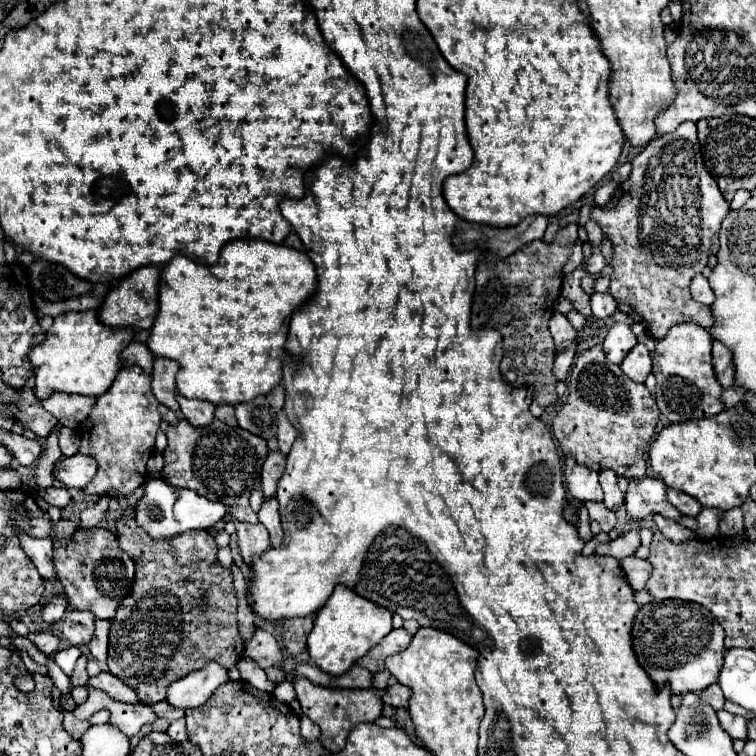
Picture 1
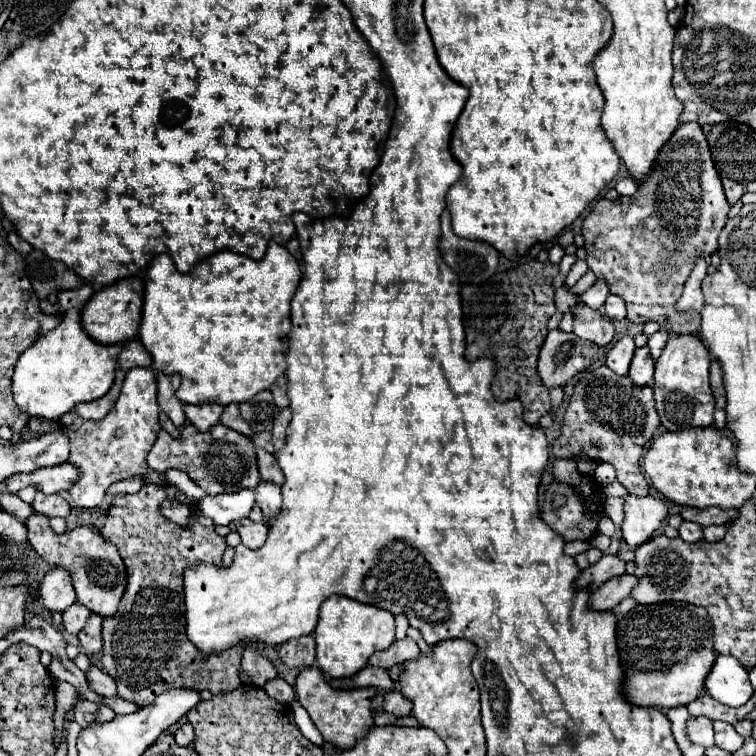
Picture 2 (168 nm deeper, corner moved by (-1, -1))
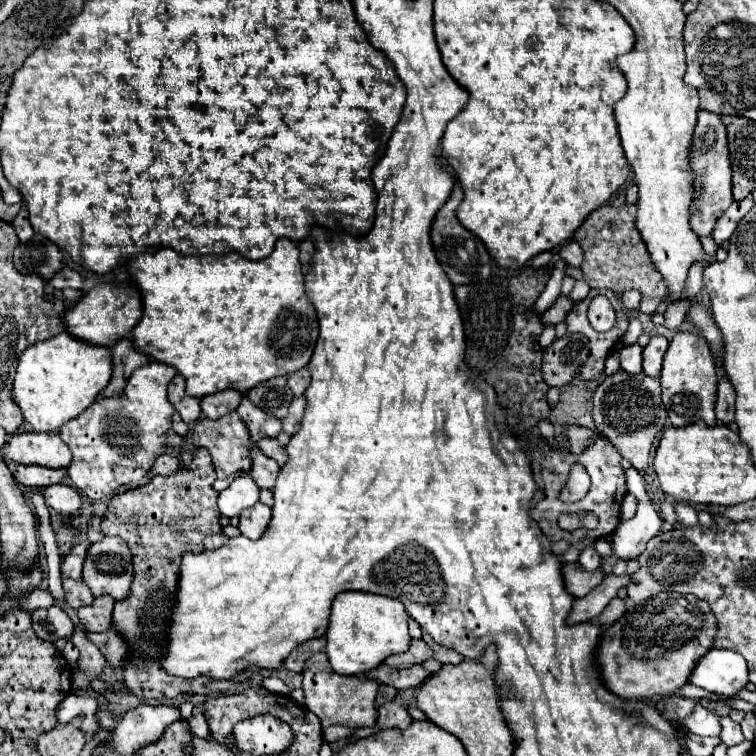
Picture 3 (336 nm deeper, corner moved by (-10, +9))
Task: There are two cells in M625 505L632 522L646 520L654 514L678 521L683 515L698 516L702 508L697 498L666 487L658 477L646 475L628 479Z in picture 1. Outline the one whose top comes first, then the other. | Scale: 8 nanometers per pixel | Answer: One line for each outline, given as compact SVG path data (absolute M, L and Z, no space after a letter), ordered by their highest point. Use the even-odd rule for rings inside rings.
M643 476L628 479L625 507L631 521L642 521L651 515L660 514L669 520L678 521L682 512L667 501L667 487L658 477Z
M667 487L666 496L668 503L675 506L675 509L679 512L682 512L682 515L696 517L701 512L700 502L689 494Z

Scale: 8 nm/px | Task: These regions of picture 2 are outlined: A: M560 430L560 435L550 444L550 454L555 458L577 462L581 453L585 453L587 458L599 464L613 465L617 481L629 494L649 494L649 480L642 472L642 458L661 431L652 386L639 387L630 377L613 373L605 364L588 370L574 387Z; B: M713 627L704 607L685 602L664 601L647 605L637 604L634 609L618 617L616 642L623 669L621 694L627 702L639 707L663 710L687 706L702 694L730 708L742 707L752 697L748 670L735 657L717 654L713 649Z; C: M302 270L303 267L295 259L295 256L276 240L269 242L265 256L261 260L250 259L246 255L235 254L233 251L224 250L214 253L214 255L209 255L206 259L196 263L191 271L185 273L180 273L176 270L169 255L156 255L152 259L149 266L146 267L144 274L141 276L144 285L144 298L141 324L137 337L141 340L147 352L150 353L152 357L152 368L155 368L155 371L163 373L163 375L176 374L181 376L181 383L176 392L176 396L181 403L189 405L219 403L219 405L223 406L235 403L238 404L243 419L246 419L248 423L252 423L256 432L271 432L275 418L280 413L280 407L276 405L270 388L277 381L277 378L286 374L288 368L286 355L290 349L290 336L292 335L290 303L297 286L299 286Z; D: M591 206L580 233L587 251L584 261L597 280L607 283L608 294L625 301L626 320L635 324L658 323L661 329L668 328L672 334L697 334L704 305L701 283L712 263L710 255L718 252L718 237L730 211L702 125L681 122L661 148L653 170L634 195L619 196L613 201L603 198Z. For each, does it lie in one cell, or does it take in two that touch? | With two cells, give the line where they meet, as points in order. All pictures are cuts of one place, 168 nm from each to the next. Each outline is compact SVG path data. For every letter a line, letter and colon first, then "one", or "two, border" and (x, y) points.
A: one
B: two, border (717, 654), (703, 680), (702, 689), (704, 693)
C: two, border (269, 390), (260, 390), (248, 400), (238, 404)
D: two, border (709, 256), (703, 254), (694, 263), (675, 303), (679, 311), (693, 309), (699, 312)

